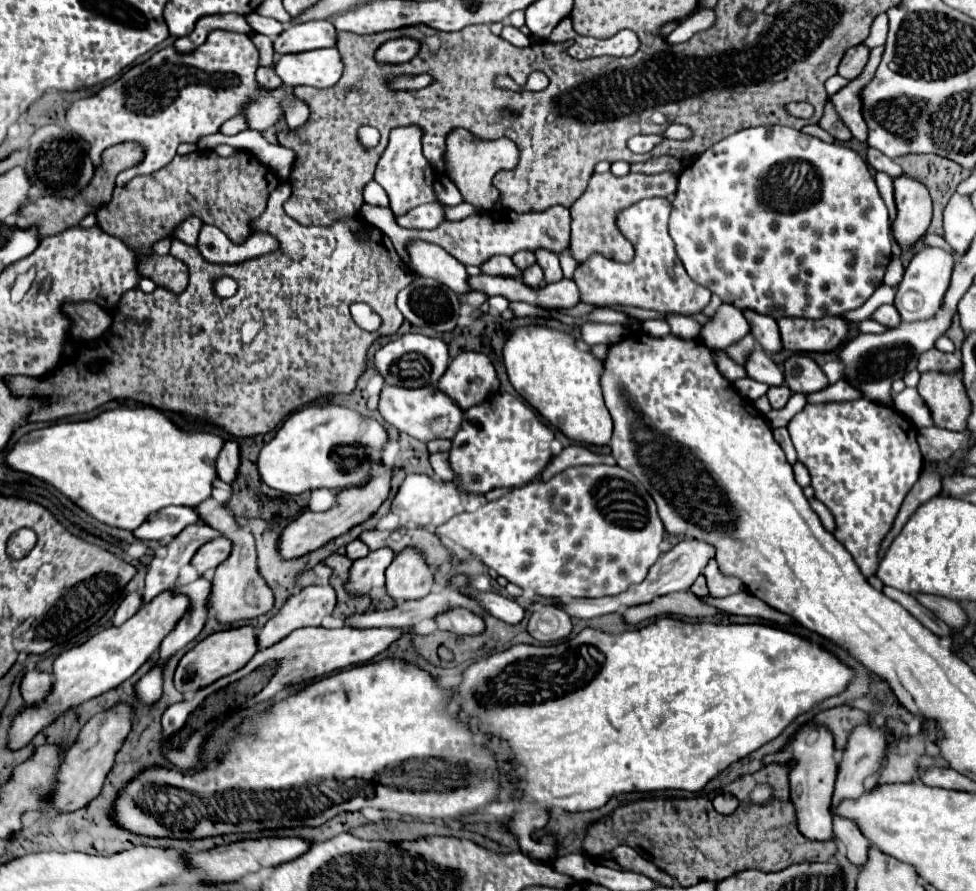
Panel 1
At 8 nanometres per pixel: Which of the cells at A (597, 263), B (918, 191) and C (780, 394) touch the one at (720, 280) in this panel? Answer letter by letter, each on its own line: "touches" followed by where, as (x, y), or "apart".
A: touches (678, 256)
B: touches (890, 231)
C: apart

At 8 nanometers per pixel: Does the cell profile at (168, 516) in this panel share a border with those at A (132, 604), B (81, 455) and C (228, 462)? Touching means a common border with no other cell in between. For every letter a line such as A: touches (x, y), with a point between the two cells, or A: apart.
A: apart
B: touches (161, 509)
C: apart

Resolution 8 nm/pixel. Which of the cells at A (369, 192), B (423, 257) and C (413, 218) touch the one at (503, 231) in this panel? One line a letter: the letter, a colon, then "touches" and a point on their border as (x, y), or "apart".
A: touches (375, 205)
B: touches (434, 245)
C: touches (417, 228)

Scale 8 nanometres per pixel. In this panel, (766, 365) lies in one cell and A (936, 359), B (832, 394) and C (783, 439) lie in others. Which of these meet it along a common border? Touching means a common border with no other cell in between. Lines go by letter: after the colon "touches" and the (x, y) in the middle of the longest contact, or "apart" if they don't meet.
A: apart
B: apart
C: apart

